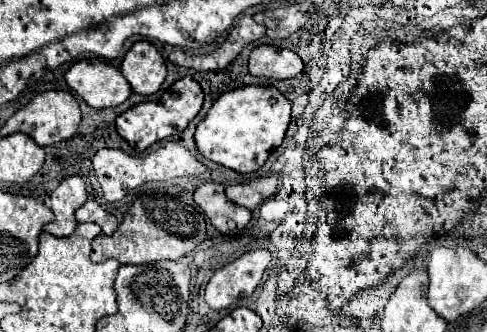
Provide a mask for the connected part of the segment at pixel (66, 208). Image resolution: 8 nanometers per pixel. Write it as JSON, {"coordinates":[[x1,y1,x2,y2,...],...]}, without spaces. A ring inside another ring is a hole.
{"coordinates":[[67,177,59,183,59,187,51,193,51,211,55,213,55,221,51,227,45,227,47,233,55,237,67,237,75,231,75,209,79,209,87,199,85,181,81,177]]}

